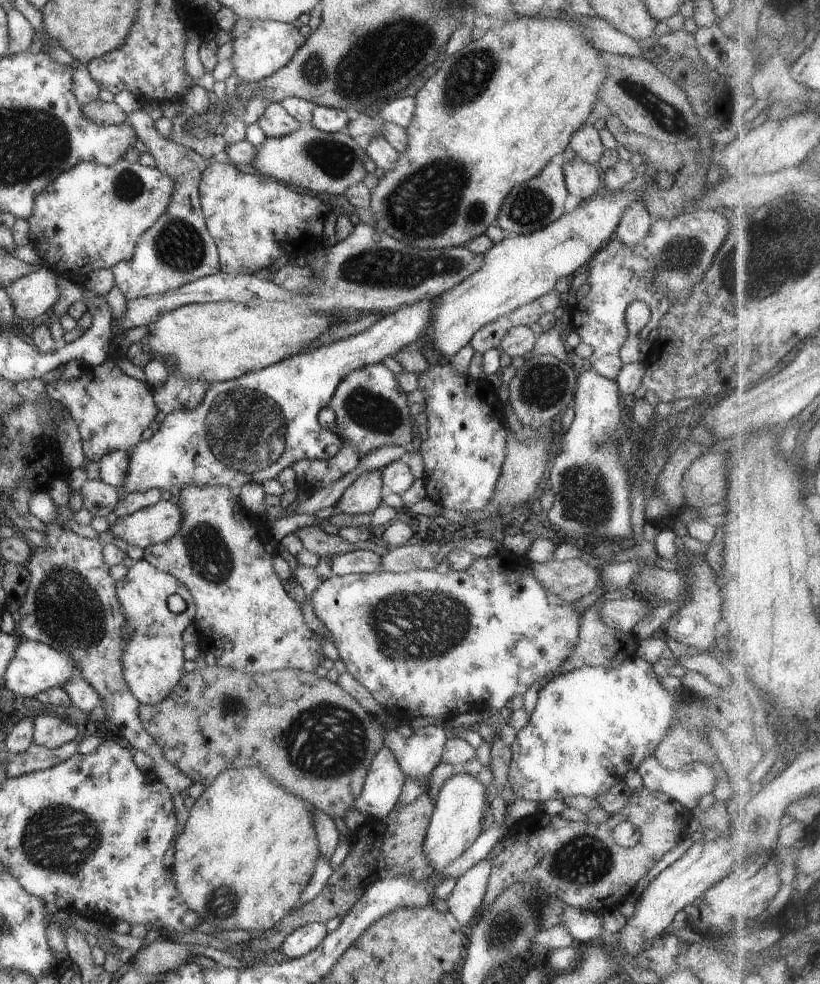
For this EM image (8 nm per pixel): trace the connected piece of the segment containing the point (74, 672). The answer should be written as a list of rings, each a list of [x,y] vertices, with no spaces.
[[[23,639],[16,648],[16,653],[10,660],[3,678],[4,688],[12,691],[17,698],[32,698],[50,688],[63,688],[70,680],[74,680],[78,676],[80,676],[80,668],[76,666],[76,662],[70,656],[62,654],[60,650],[56,650],[52,646],[45,646],[37,641]]]

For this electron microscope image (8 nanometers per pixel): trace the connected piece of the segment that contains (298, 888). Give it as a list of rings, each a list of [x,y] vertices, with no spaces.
[[[244,766],[244,768],[230,768],[221,771],[212,784],[206,787],[206,790],[200,795],[190,810],[190,816],[186,824],[182,827],[181,835],[178,836],[174,844],[174,863],[171,866],[174,874],[174,882],[178,888],[178,894],[182,896],[184,904],[200,914],[200,920],[210,926],[216,926],[220,931],[223,930],[272,930],[291,912],[300,907],[300,896],[304,888],[308,885],[314,874],[314,864],[320,858],[320,846],[316,828],[314,828],[314,812],[310,810],[310,805],[300,796],[286,792],[280,782],[274,782],[266,772],[262,772],[258,766]]]

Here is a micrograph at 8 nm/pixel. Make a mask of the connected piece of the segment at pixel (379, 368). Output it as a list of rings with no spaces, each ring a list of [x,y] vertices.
[[[372,364],[358,370],[352,370],[344,380],[340,382],[334,392],[328,407],[336,415],[338,433],[343,444],[352,444],[360,452],[360,456],[366,456],[368,452],[380,448],[380,446],[400,446],[407,448],[413,438],[412,427],[414,425],[413,414],[410,414],[407,393],[400,388],[396,374],[384,364]]]

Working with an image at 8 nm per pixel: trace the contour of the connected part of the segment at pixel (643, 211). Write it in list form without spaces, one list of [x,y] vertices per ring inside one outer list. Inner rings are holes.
[[[636,202],[628,208],[628,212],[622,214],[620,224],[616,226],[614,238],[628,246],[634,246],[646,238],[653,224],[654,217],[648,213],[645,204]]]

